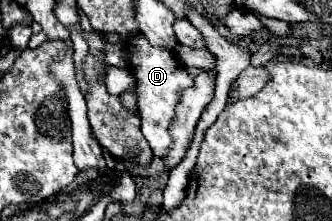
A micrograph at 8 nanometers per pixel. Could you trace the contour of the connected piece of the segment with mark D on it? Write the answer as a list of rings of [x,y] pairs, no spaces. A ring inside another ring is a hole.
[[[135,34],[127,42],[131,72],[137,82],[137,104],[139,104],[139,116],[141,131],[147,138],[153,154],[157,158],[165,158],[165,150],[169,150],[169,122],[173,120],[173,110],[177,108],[177,98],[181,96],[181,90],[187,90],[193,86],[193,76],[179,64],[175,56],[171,56],[167,50],[159,50],[157,46],[151,46],[143,34]]]

